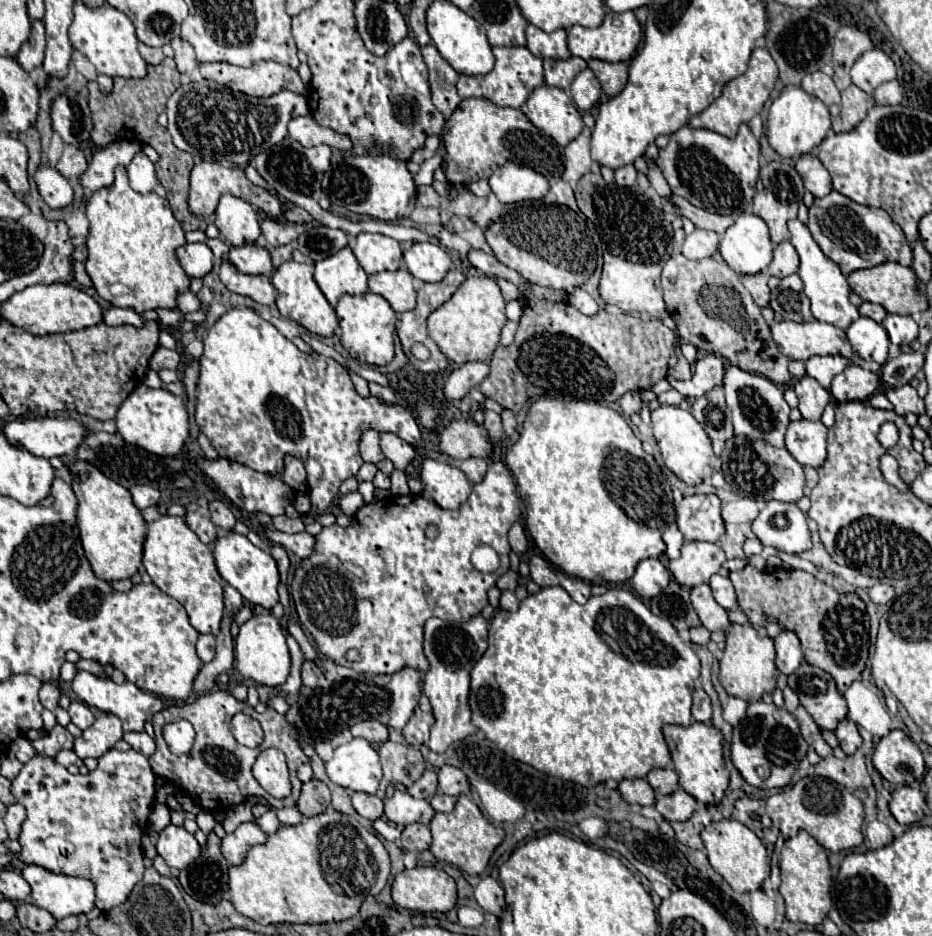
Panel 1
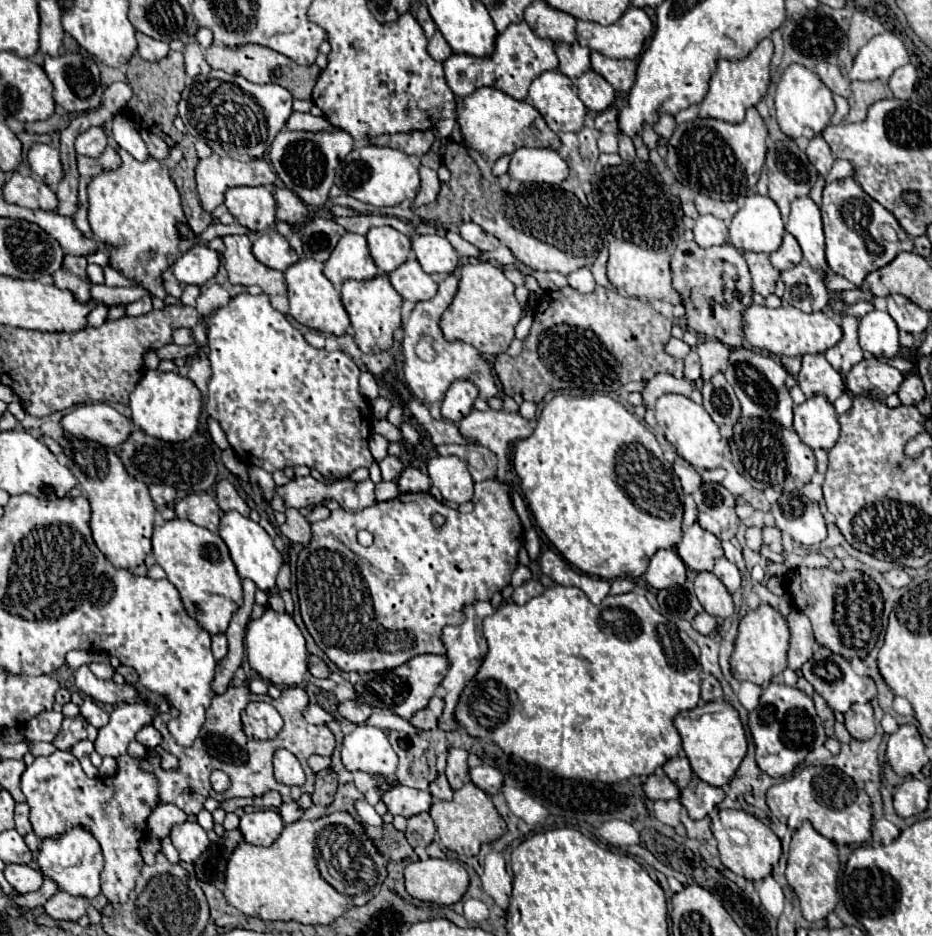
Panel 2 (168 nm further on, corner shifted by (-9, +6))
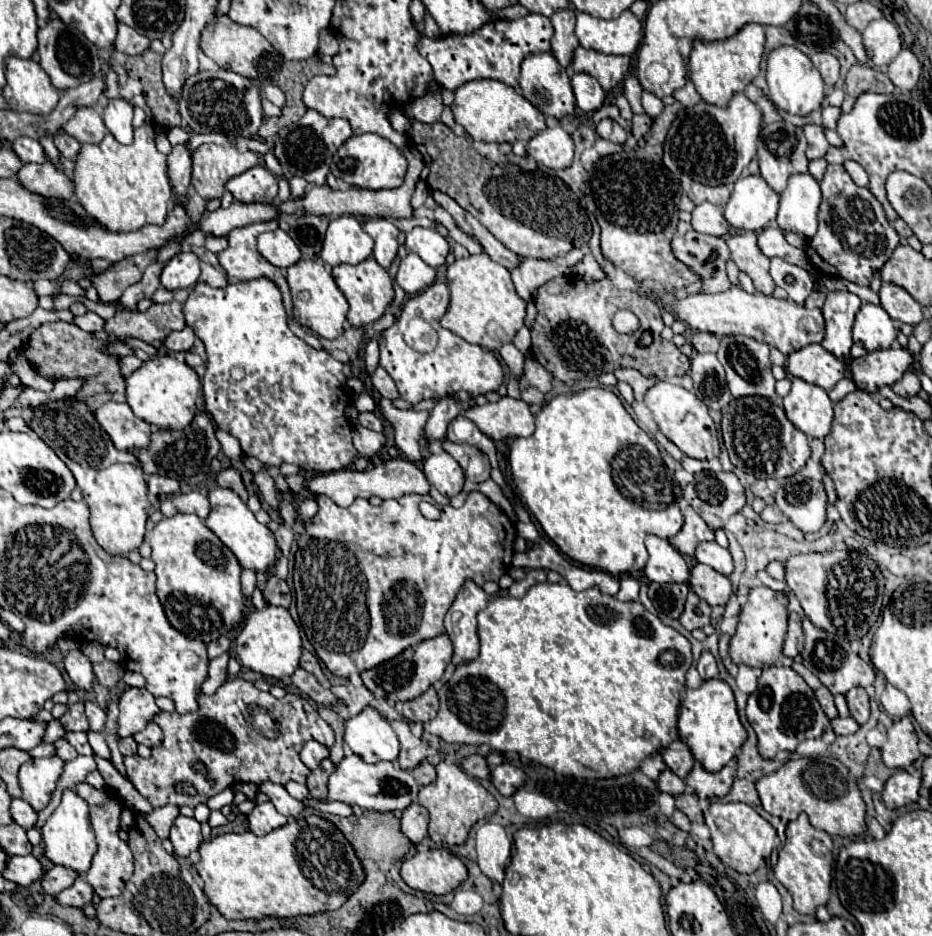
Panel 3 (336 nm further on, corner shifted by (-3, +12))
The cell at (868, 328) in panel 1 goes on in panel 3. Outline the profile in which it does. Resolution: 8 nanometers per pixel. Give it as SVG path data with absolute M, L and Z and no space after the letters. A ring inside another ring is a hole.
M864 303L854 321L854 343L868 351L888 349L896 339L896 329L890 315L874 303Z

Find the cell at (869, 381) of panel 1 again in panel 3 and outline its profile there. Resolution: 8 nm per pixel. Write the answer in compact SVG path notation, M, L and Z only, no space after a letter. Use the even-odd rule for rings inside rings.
M902 347L878 349L850 363L856 389L876 393L884 385L894 385L912 365L912 355Z

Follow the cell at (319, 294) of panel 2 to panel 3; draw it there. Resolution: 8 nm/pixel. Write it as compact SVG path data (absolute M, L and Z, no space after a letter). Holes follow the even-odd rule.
M300 259L298 263L294 263L286 269L286 281L290 285L294 319L300 325L310 327L320 337L326 337L326 339L340 337L344 331L342 327L346 321L346 313L348 313L348 301L344 299L342 291L334 283L334 277L326 271L324 263L320 259L316 259L316 261Z

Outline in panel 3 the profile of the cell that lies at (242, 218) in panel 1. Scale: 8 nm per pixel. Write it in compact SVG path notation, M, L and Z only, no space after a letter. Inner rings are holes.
M252 167L226 183L226 191L240 203L272 203L278 193L278 181L266 167Z

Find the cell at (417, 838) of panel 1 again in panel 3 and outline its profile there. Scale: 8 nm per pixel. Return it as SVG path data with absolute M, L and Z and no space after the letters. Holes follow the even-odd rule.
M412 803L408 809L404 809L402 813L402 833L412 841L412 843L418 843L426 837L428 833L428 821L430 821L430 815L428 811L418 805L418 803Z

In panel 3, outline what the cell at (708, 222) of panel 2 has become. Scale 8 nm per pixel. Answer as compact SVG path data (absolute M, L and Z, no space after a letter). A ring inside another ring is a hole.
M702 203L696 205L696 209L692 211L692 229L700 231L704 235L716 235L722 237L730 231L728 221L722 215L722 209L712 205L712 203Z

